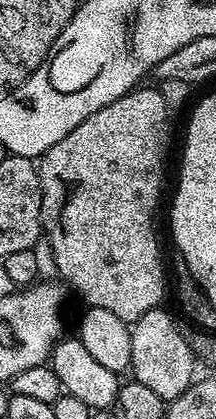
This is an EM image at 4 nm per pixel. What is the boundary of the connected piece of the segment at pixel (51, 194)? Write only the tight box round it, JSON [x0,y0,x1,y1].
[39,87,170,323]

